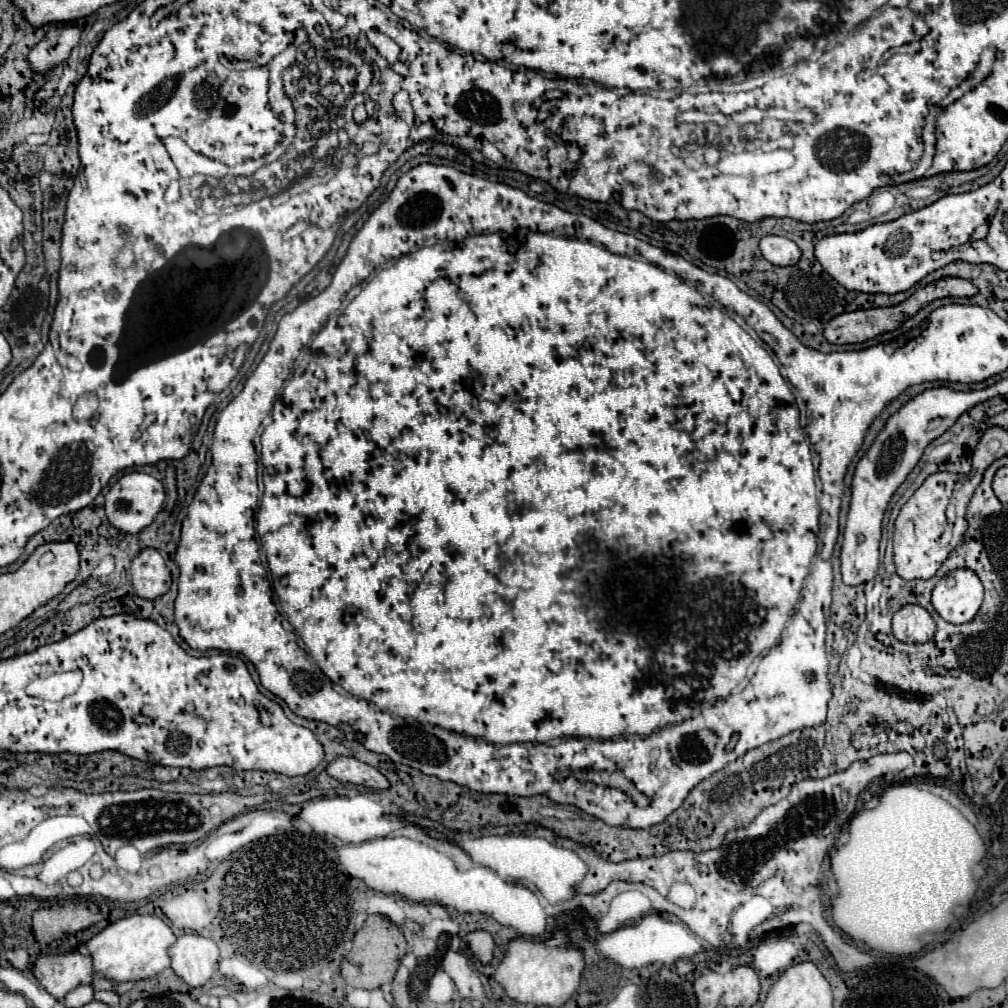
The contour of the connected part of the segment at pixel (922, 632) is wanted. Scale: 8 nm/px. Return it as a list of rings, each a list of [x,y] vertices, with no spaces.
[[[909,604],[893,614],[893,636],[897,640],[915,644],[931,640],[933,634],[935,634],[935,622],[925,608]]]

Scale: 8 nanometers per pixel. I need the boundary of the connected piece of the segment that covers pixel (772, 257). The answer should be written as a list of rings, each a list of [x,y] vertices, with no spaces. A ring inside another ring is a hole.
[[[767,234],[761,238],[759,248],[761,248],[763,256],[775,266],[793,266],[801,258],[797,244],[785,236]]]

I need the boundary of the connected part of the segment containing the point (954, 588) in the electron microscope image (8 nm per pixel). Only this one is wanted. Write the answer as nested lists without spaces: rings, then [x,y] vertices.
[[[953,570],[933,588],[933,606],[951,624],[965,624],[975,618],[983,602],[983,586],[973,570]]]

